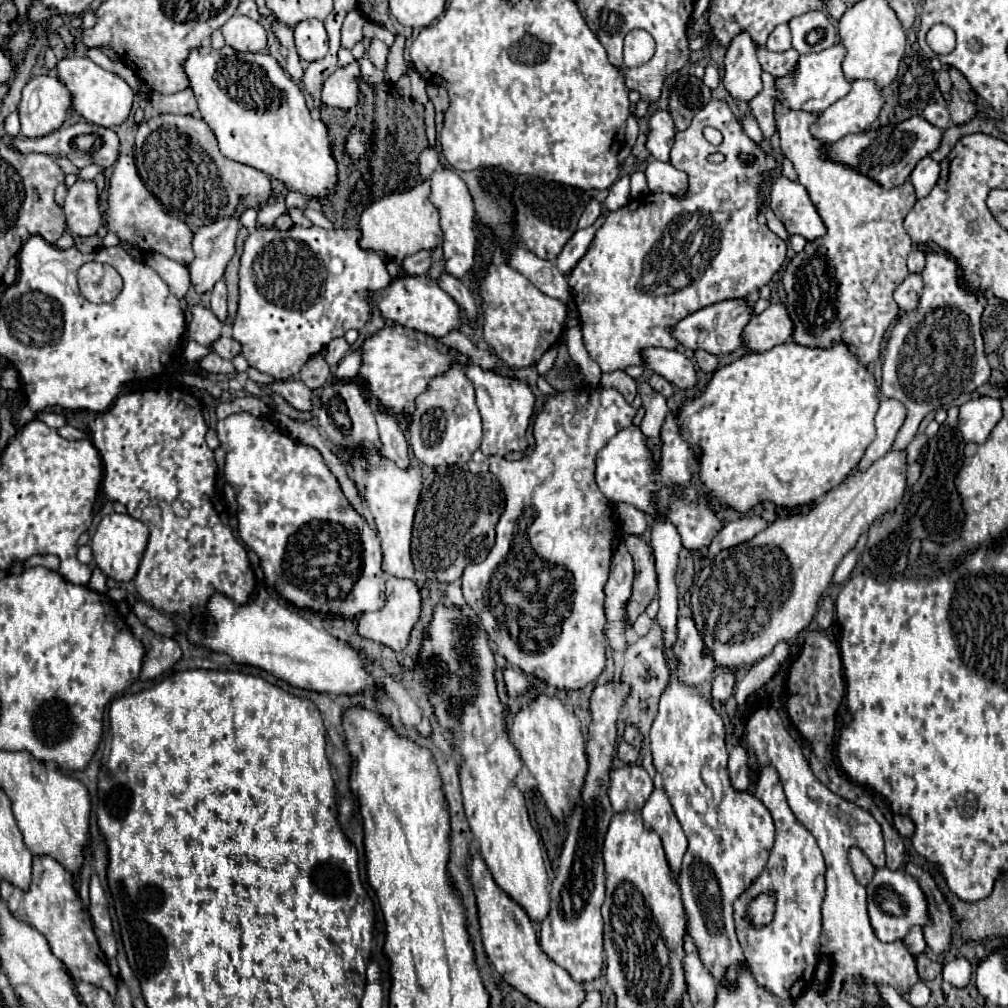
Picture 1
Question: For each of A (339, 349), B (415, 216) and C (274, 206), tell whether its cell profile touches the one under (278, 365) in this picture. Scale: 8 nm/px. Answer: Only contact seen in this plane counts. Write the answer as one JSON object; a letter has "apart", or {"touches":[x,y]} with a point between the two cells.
{"A":{"touches":[329,342]},"B":{"touches":[364,247]},"C":{"touches":[265,225]}}

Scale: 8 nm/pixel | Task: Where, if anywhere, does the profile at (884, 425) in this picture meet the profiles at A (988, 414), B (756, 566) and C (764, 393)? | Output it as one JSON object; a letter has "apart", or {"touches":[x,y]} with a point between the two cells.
{"A":"apart","B":{"touches":[874,461]},"C":{"touches":[875,433]}}

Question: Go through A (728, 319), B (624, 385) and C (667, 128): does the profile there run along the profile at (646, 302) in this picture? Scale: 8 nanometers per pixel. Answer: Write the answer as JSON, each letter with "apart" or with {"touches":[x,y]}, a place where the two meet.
{"A":{"touches":[704,307]},"B":{"touches":[612,371]},"C":{"touches":[672,146]}}

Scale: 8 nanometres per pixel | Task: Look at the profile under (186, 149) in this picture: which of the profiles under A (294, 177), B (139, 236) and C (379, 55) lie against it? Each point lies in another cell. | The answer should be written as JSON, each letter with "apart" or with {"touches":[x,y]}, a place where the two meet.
{"A":{"touches":[229,157]},"B":{"touches":[157,198]},"C":"apart"}

